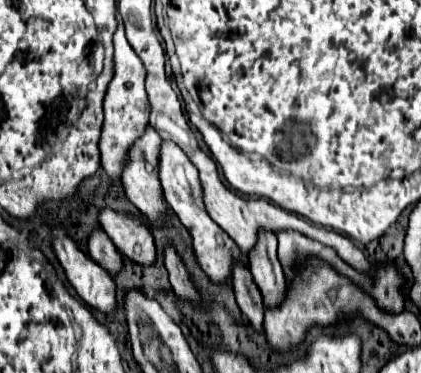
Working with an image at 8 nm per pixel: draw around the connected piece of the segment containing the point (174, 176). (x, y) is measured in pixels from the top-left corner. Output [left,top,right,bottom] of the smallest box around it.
[159,141,241,283]

